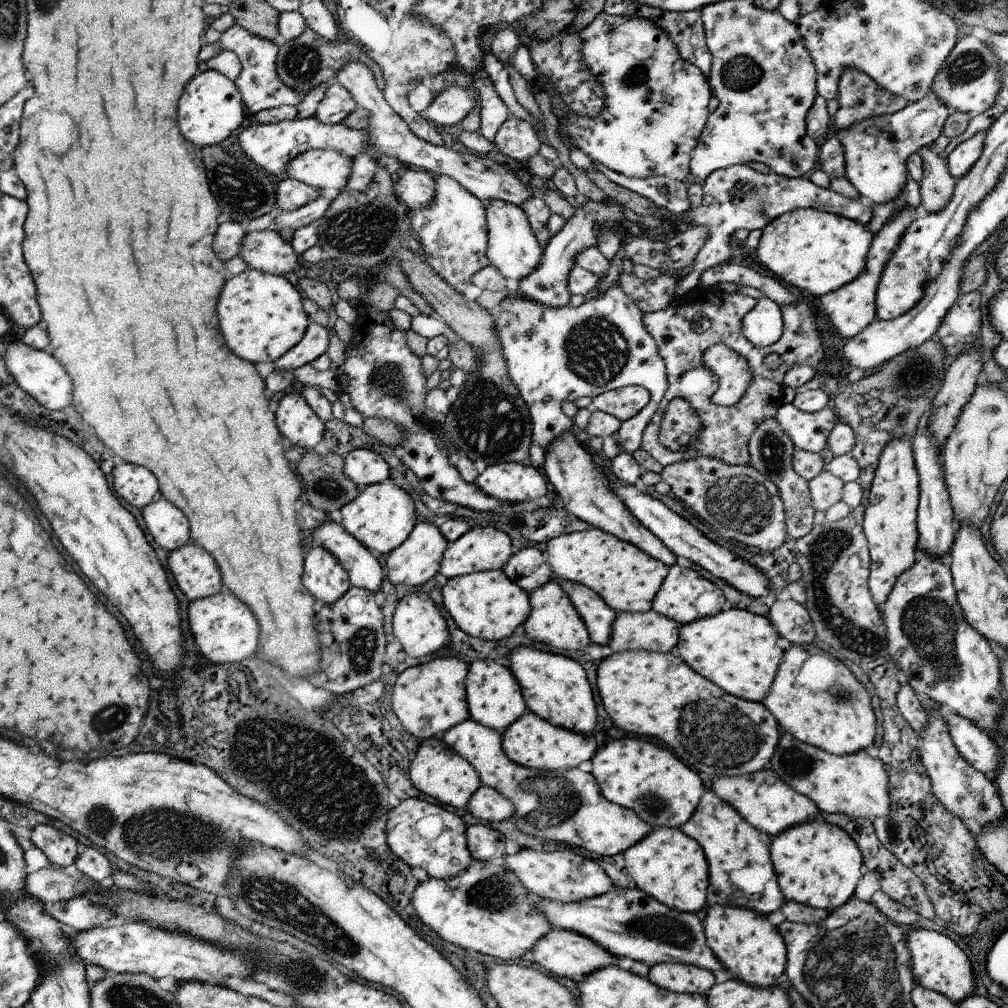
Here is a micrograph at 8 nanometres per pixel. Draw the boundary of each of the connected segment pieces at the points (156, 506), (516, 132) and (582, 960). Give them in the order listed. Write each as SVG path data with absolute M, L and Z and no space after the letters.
M168 500L152 501L141 511L150 536L168 552L183 547L188 542L188 520Z
M510 116L500 126L495 146L502 154L526 164L534 154L539 153L542 141L529 122Z
M554 928L543 936L533 950L526 953L523 958L540 964L542 968L546 968L552 974L558 974L562 978L570 978L576 983L580 983L597 970L617 965L620 957L612 954L590 937L582 936L582 933Z

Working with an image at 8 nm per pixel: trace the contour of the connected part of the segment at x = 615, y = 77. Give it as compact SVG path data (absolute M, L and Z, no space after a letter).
M602 11L591 24L588 24L588 26L578 32L578 36L582 38L584 64L594 74L596 82L602 84L602 88L604 88L604 108L602 108L600 116L596 116L596 118L588 118L588 116L582 116L582 114L570 111L566 117L568 118L567 122L565 124L560 122L558 134L560 136L567 135L570 143L584 152L592 162L603 164L612 172L618 172L618 174L622 174L626 178L668 177L673 180L685 180L690 173L689 166L692 152L696 148L696 144L698 144L698 138L700 138L700 134L704 131L709 116L708 106L712 94L707 78L694 64L683 60L680 52L678 52L678 48L676 48L676 44L672 42L672 38L664 30L660 30L656 24L652 24L646 18L638 18L638 16L632 16L632 18L610 16L610 14Z

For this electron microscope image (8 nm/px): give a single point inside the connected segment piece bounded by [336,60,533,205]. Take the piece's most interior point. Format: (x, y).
(389, 134)

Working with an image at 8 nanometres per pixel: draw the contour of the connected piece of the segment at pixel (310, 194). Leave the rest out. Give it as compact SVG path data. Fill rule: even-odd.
M283 176L277 184L276 203L280 204L280 208L286 212L298 210L298 208L318 200L320 196L322 195L318 188L308 186L294 178Z

